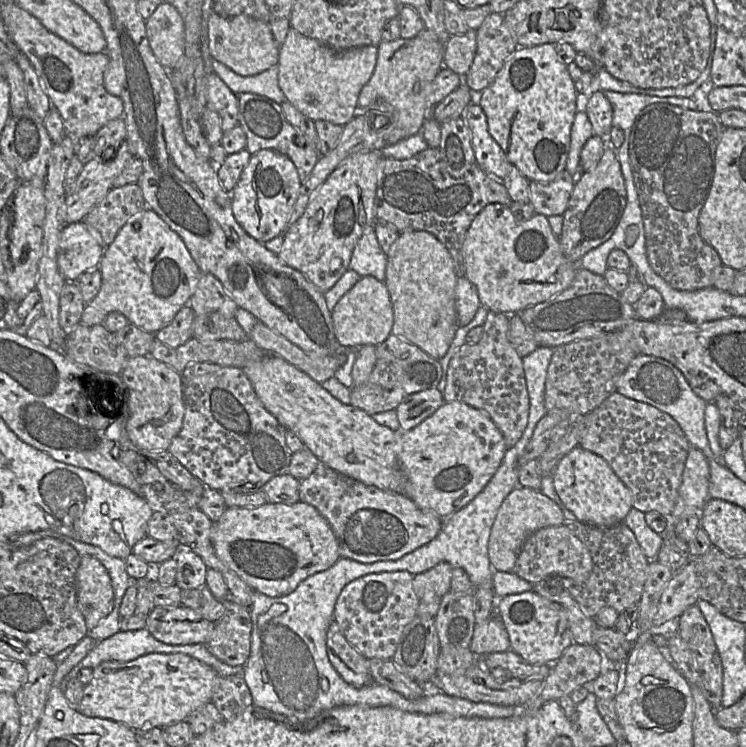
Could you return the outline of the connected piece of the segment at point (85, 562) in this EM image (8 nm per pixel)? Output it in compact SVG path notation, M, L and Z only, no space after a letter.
M81 556L76 573L77 599L88 631L114 607L114 589L107 569L94 557Z

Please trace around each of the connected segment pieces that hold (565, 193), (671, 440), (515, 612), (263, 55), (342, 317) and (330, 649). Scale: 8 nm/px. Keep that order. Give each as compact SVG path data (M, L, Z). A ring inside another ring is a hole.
M565 169L552 182L529 182L530 204L535 214L546 217L564 214L574 190L573 176Z
M615 392L591 412L591 424L579 446L607 461L630 489L634 508L644 514L655 511L669 516L672 513L691 445L669 414Z
M534 591L496 600L497 614L510 640L510 650L534 665L552 665L573 644L565 615Z
M211 8L208 9L206 28L212 58L225 64L235 73L250 76L277 65L280 44L261 20L246 14L224 17Z
M363 276L345 293L331 311L335 336L344 348L378 345L390 334L393 326L393 308L388 289L383 281Z
M333 619L327 630L326 650L330 663L346 683L363 687L372 682L368 659L348 642Z

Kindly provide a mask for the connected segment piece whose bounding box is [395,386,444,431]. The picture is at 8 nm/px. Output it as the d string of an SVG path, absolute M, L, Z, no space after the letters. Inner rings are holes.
M436 386L404 397L395 409L400 431L414 428L432 415L443 403L443 396Z

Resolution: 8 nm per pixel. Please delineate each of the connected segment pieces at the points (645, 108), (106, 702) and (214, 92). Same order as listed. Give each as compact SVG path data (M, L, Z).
M602 91L613 109L612 126L624 132L645 228L646 254L656 274L673 288L695 291L712 287L713 273L722 265L717 252L699 234L698 216L714 172L716 147L724 130L718 113L688 110L683 104L661 102L662 97Z
M149 653L128 662L106 661L93 669L92 678L84 687L78 710L85 716L110 719L133 730L167 727L186 721L193 711L211 702L220 677L223 676L218 675L210 666L184 653Z
M215 73L207 74L207 106L216 111L224 133L238 126L237 95Z

